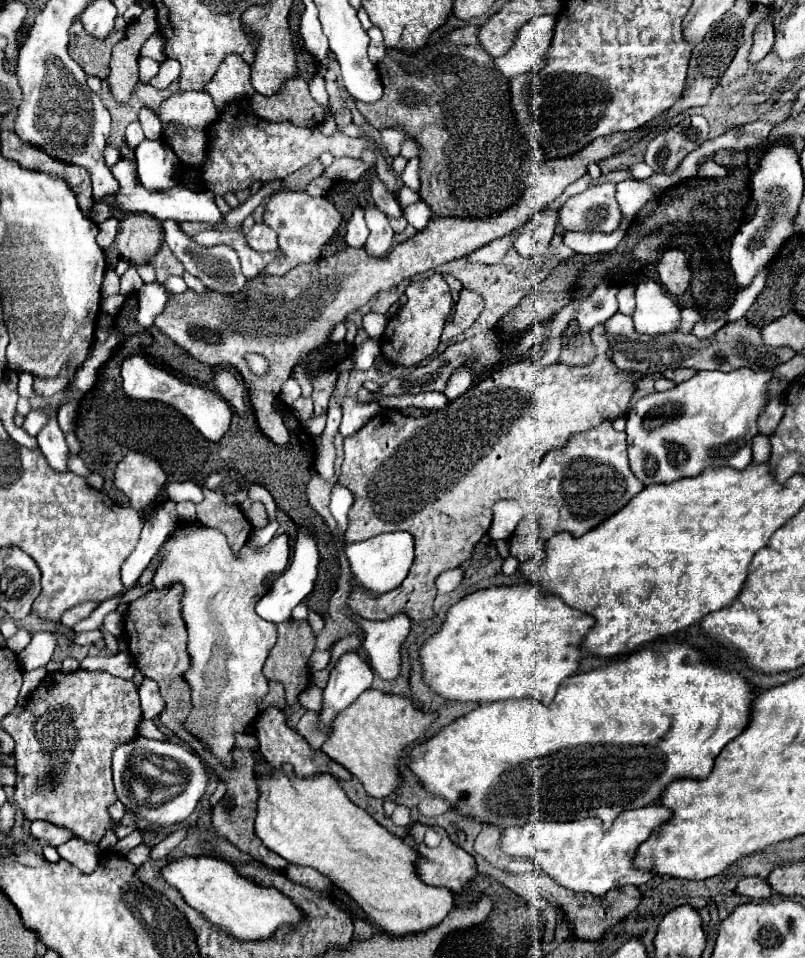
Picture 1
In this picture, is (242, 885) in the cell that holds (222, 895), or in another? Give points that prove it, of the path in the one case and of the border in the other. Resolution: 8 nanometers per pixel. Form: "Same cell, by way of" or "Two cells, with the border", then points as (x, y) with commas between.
Same cell, by way of (234, 898)

